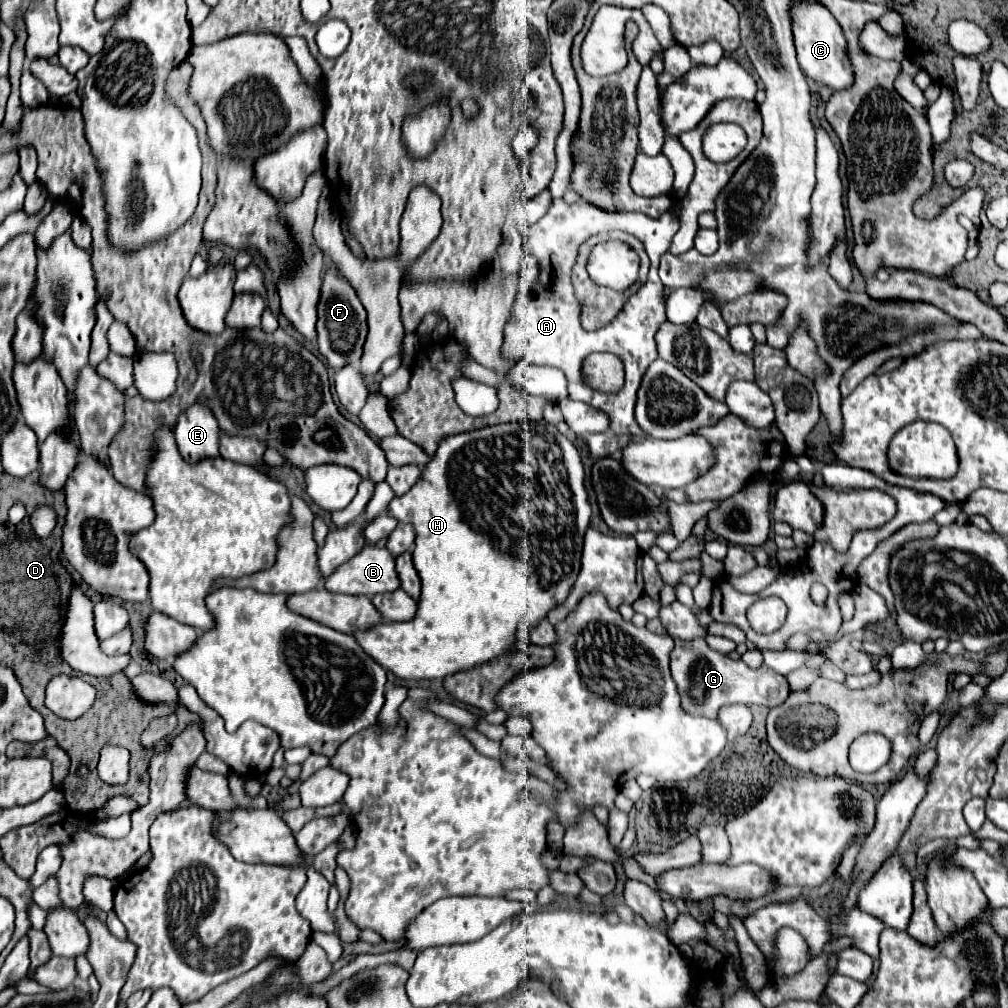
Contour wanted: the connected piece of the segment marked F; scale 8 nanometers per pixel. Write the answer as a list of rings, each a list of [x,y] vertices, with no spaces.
[[[333,263],[327,265],[325,277],[323,277],[323,289],[321,289],[321,301],[319,301],[319,321],[317,321],[317,333],[319,333],[319,351],[325,355],[327,363],[339,371],[345,365],[357,365],[363,355],[363,345],[367,337],[367,311],[357,295],[357,291],[337,277]]]

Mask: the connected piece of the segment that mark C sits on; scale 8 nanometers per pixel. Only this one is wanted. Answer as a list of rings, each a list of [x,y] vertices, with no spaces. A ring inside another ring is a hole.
[[[795,1],[791,7],[791,21],[793,21],[793,41],[797,49],[797,61],[803,73],[811,79],[823,81],[831,89],[845,89],[853,83],[853,69],[845,49],[845,37],[841,33],[839,23],[835,17],[819,3],[811,1]]]

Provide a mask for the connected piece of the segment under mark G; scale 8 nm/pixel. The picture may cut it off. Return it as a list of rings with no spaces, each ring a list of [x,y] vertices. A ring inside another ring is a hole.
[[[704,637],[693,639],[693,641],[675,639],[675,647],[671,653],[671,675],[681,695],[681,707],[687,713],[709,717],[709,719],[715,719],[717,711],[723,705],[733,705],[733,703],[777,707],[787,699],[791,691],[789,681],[783,675],[777,675],[767,665],[759,669],[751,669],[743,661],[733,661],[727,655],[721,655],[709,649]],[[681,657],[683,657],[683,663],[681,663]]]

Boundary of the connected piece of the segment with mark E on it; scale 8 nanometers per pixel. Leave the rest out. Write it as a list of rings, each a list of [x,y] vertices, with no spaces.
[[[193,403],[185,413],[181,413],[175,439],[185,461],[193,463],[205,457],[219,455],[219,425],[211,409],[201,403]]]

